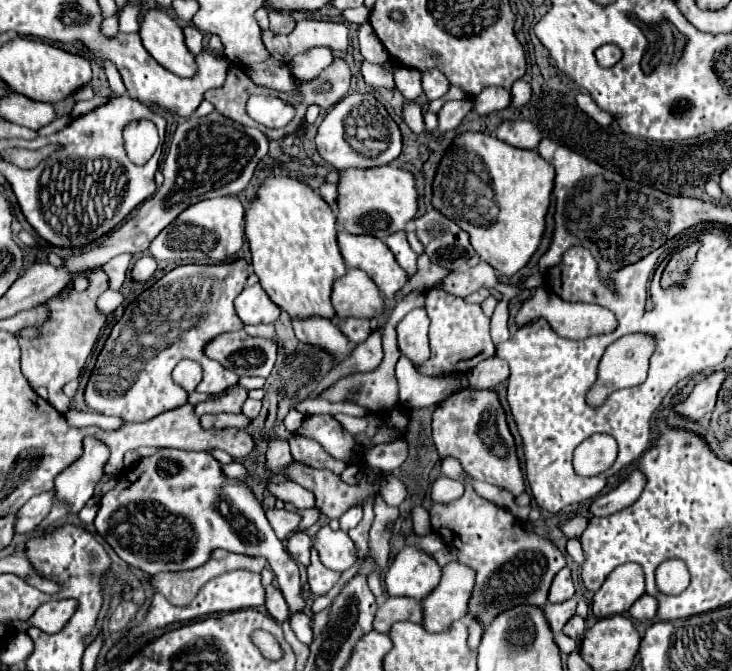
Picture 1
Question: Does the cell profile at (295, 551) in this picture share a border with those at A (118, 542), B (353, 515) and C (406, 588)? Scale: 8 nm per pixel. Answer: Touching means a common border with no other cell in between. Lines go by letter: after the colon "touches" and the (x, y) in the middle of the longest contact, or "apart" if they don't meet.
A: touches (289, 553)
B: apart
C: apart

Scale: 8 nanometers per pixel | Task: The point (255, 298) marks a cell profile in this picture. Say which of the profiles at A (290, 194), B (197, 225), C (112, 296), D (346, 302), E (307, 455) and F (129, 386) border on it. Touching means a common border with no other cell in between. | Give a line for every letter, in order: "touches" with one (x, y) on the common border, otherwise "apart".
A: touches (269, 296)
B: apart
C: apart
D: apart
E: apart
F: touches (235, 308)

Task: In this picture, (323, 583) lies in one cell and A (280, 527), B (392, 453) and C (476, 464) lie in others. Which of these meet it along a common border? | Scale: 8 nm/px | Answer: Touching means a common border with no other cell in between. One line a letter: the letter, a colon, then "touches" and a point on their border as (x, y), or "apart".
A: apart
B: apart
C: apart

